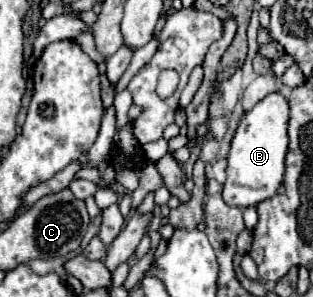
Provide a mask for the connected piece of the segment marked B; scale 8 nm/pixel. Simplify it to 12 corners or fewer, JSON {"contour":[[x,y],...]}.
{"contour":[[290,107],[248,111],[232,139],[224,201],[256,207],[282,187]]}

